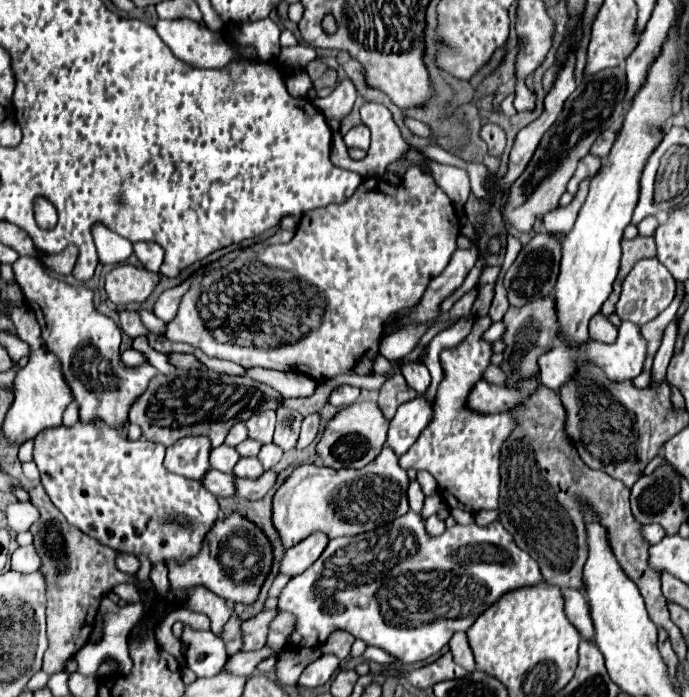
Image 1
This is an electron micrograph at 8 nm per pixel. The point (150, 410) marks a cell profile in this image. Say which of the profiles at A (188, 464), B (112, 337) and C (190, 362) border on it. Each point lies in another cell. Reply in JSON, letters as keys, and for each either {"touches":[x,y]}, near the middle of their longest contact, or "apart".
{"A":{"touches":[197,435]},"B":{"touches":[139,397]},"C":{"touches":[189,369]}}

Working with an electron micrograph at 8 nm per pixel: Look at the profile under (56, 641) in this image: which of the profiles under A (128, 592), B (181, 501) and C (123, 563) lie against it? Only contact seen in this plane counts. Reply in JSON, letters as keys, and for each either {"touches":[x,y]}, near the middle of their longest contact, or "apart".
{"A":{"touches":[124,583]},"B":{"touches":[74,525]},"C":{"touches":[121,570]}}

